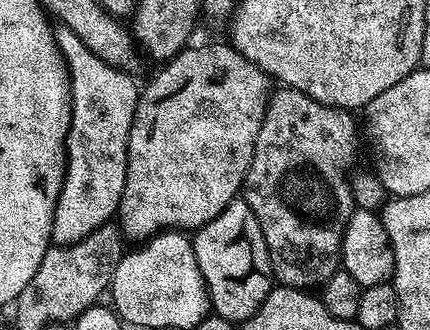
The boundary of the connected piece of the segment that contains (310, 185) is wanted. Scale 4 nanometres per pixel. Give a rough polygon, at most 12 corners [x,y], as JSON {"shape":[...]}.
{"shape":[[269,95],[240,194],[275,279],[340,269],[360,126]]}

